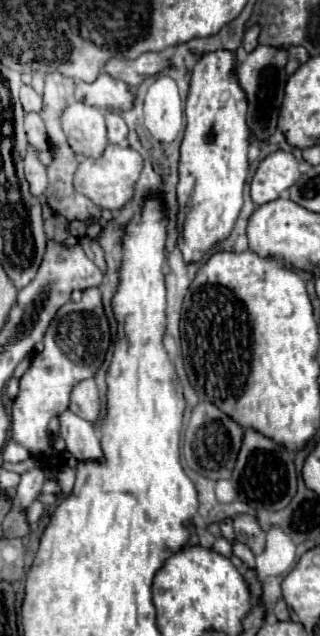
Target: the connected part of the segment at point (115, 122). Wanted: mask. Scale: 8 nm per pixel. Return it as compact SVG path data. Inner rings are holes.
M106 111L106 127L110 143L124 143L128 137L128 125L118 111Z

